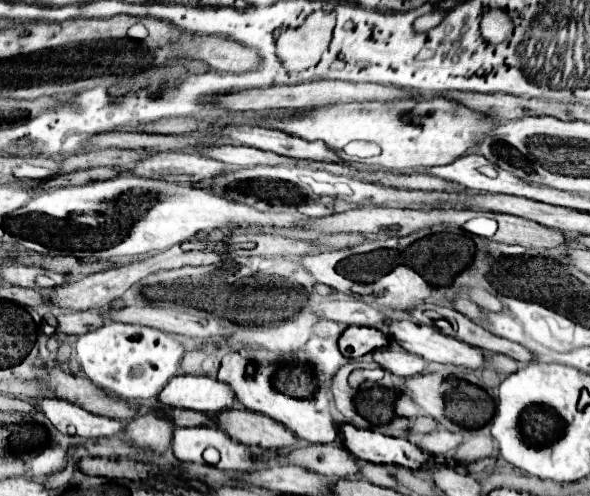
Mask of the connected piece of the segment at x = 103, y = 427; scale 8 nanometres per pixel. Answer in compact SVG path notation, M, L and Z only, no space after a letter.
M42 397L42 399L34 399L34 405L64 435L78 435L78 437L94 439L94 437L112 437L114 433L120 433L120 429L122 429L120 421L108 419L102 415L94 415L64 399Z

